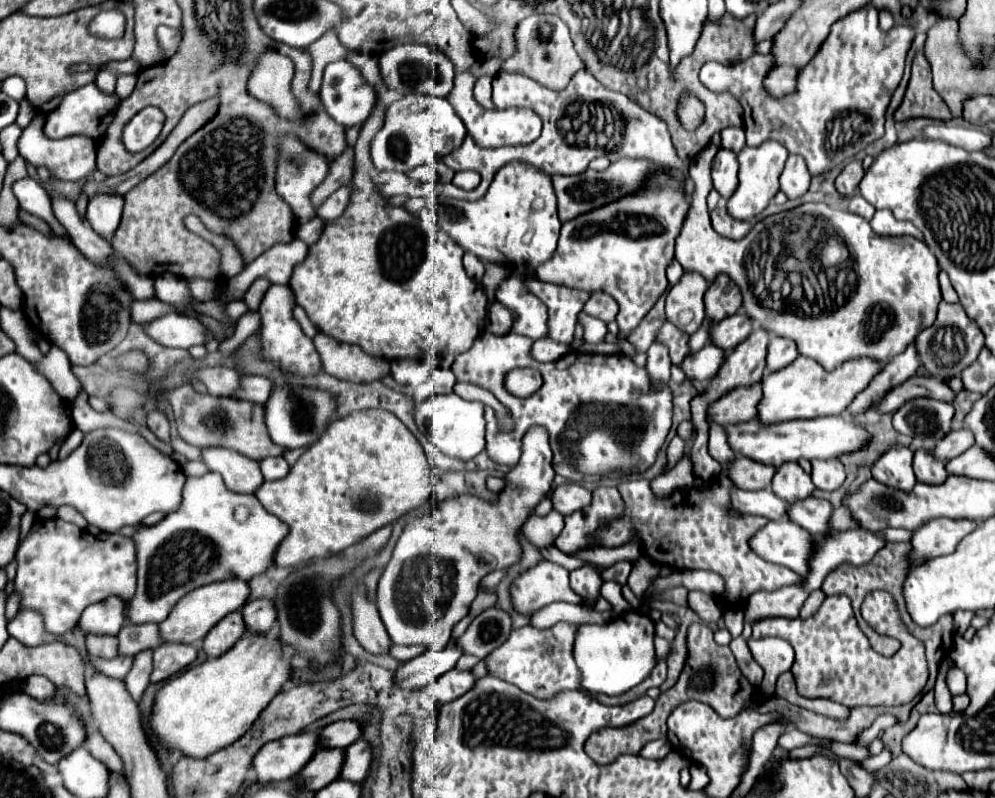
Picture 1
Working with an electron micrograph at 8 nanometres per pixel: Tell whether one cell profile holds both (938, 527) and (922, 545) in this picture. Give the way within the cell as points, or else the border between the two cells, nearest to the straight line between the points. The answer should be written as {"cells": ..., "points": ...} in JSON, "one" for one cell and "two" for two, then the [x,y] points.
{"cells":"one","points":[[931,537]]}

